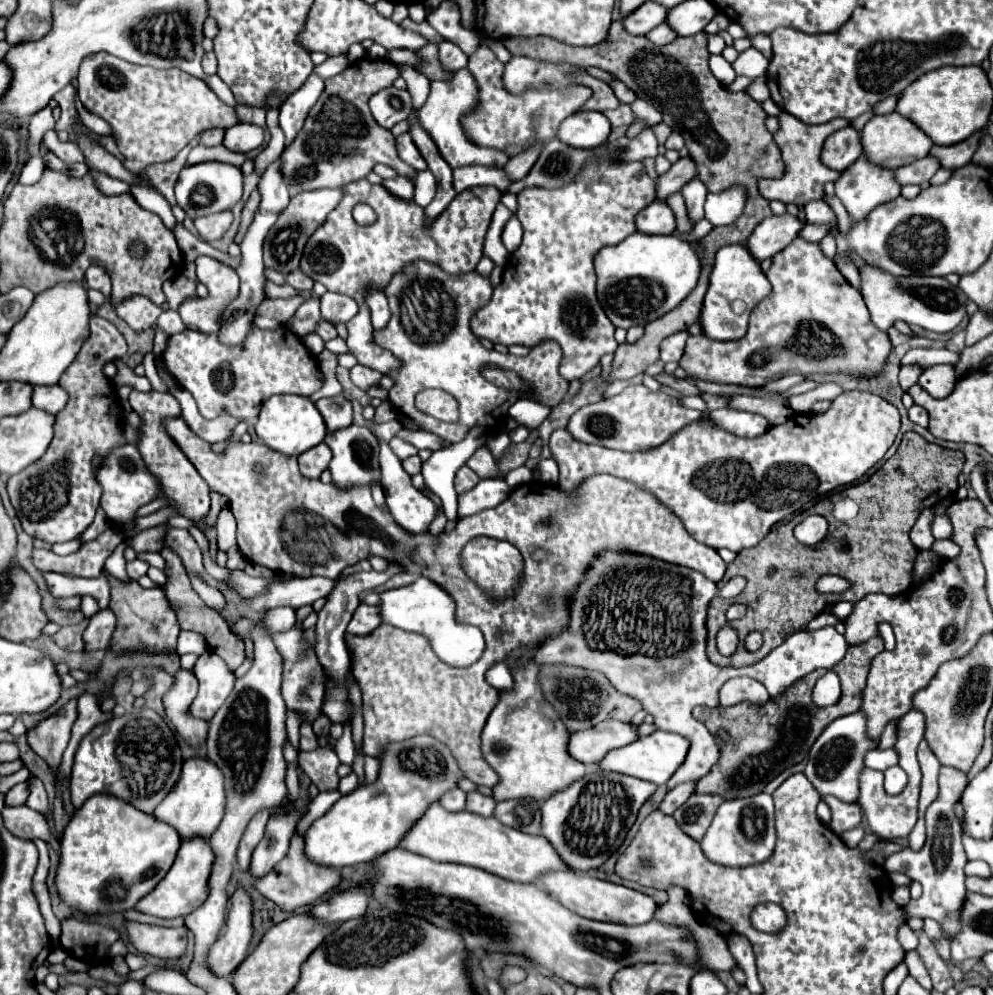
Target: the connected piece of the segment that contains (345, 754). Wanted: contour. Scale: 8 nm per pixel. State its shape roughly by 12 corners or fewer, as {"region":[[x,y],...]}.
{"region":[[351,725],[343,726],[343,735],[334,750],[340,762],[352,766],[355,745]]}

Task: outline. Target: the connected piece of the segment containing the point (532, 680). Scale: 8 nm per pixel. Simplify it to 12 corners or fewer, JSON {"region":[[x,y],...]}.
{"region":[[509,660],[481,732],[495,802],[545,800],[587,772],[541,696],[533,660]]}

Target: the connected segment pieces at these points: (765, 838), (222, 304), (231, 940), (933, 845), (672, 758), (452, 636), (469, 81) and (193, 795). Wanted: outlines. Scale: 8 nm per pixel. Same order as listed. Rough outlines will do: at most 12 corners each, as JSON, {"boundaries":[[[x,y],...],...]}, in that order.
{"boundaries":[[[757,794],[719,806],[701,840],[727,868],[771,858],[773,798]],[[197,256],[197,278],[217,296],[217,326],[239,292],[239,276],[211,256]],[[239,884],[213,972],[231,974],[251,952],[253,904]],[[941,768],[927,808],[927,842],[897,852],[923,894],[911,916],[961,932],[965,850],[953,804],[961,772]],[[655,730],[593,768],[661,786],[685,760],[683,736]],[[421,576],[381,592],[383,624],[427,637],[443,662],[468,667],[481,630],[457,624],[453,598]],[[463,68],[435,82],[415,118],[451,168],[507,164],[467,138],[461,118],[479,108],[479,84]],[[189,758],[153,816],[183,840],[223,818],[221,770]]]}

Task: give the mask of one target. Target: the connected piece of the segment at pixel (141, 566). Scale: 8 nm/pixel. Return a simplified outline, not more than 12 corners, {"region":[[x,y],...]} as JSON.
{"region":[[145,560],[127,562],[127,574],[139,580],[149,570]]}

